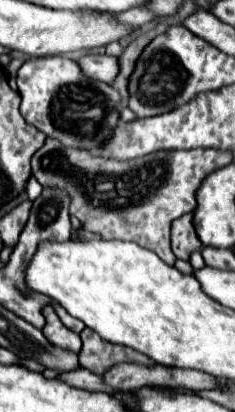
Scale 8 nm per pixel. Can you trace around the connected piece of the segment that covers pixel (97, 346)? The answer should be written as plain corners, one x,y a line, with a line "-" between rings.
85,328
81,332
81,342
83,342
83,348
77,354
79,364
81,364
81,368
87,368
95,374
103,374
103,372
107,372
107,368
121,364
121,362
155,366
155,362
149,360
149,356
145,356
133,348
125,348
121,344
109,344
107,340
101,340
101,336
97,336
91,328

